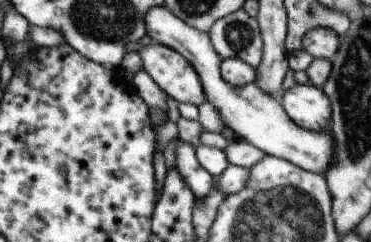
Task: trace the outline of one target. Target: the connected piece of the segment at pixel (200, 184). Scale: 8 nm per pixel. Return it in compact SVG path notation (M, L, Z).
M178 140L175 151L175 168L183 178L183 184L193 192L195 204L203 202L213 188L214 177L201 167L196 158L196 148L193 144Z

